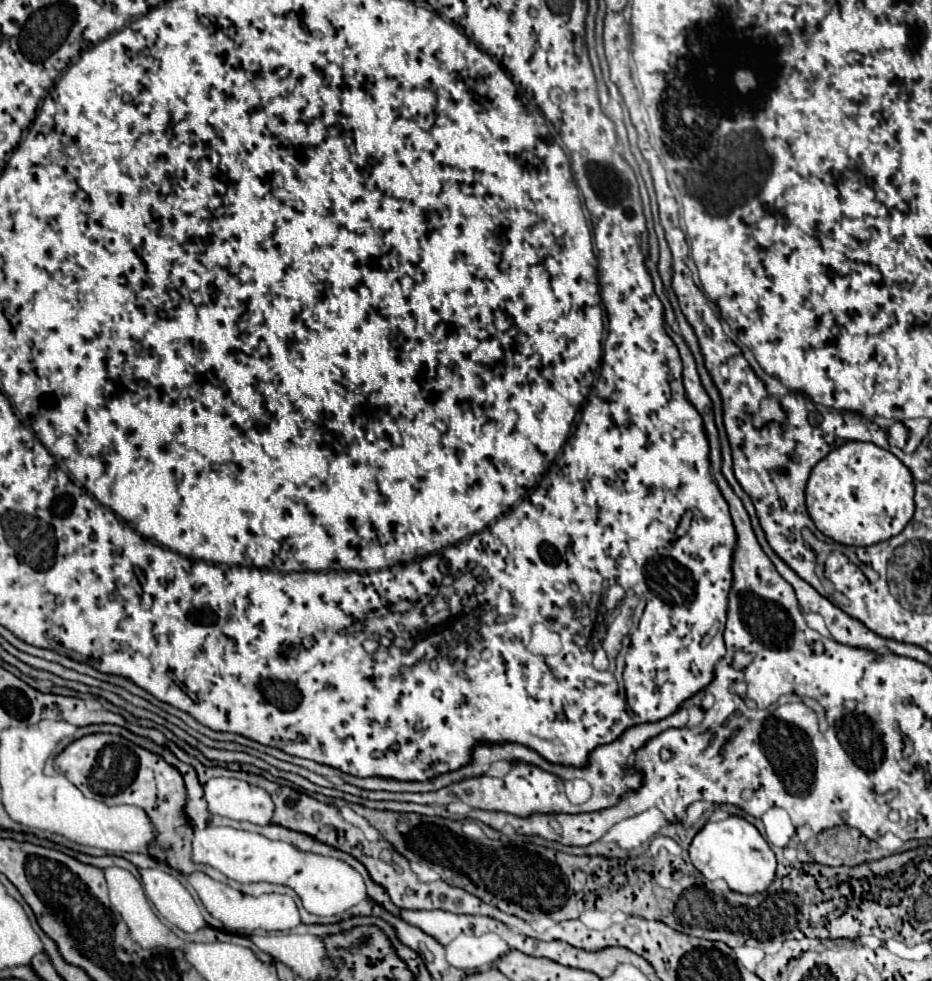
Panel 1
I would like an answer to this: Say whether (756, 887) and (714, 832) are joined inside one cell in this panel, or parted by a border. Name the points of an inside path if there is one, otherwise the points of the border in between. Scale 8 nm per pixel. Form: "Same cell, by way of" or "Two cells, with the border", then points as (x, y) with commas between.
Same cell, by way of (737, 860)

